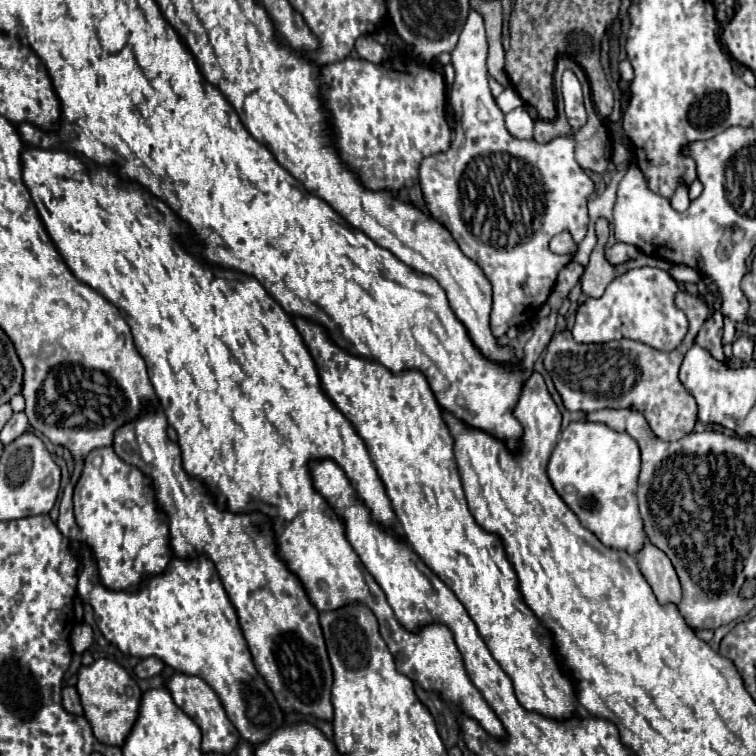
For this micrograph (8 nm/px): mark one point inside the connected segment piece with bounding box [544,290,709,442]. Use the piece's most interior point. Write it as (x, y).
(629, 374)

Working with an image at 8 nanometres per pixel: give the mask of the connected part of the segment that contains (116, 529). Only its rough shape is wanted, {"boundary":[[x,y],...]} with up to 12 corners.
{"boundary":[[86,456],[74,516],[110,590],[170,562],[152,480]]}

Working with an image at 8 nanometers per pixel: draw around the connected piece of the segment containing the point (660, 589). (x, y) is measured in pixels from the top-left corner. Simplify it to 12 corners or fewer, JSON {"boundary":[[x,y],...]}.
{"boundary":[[646,540],[636,560],[658,602],[682,598],[668,556]]}

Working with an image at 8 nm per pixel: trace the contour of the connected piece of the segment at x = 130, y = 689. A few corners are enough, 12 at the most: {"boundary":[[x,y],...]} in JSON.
{"boundary":[[114,660],[78,668],[94,736],[122,746],[136,722],[136,680]]}

